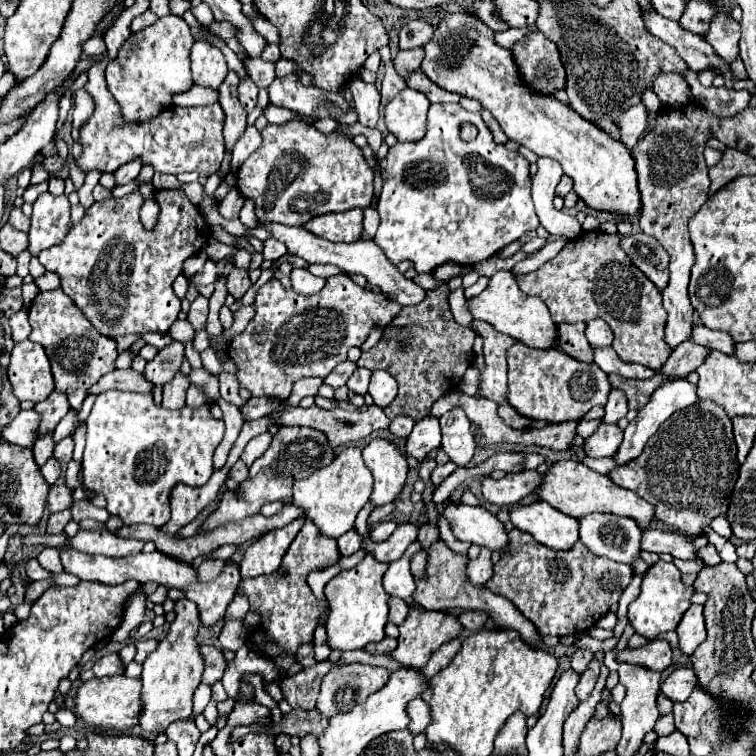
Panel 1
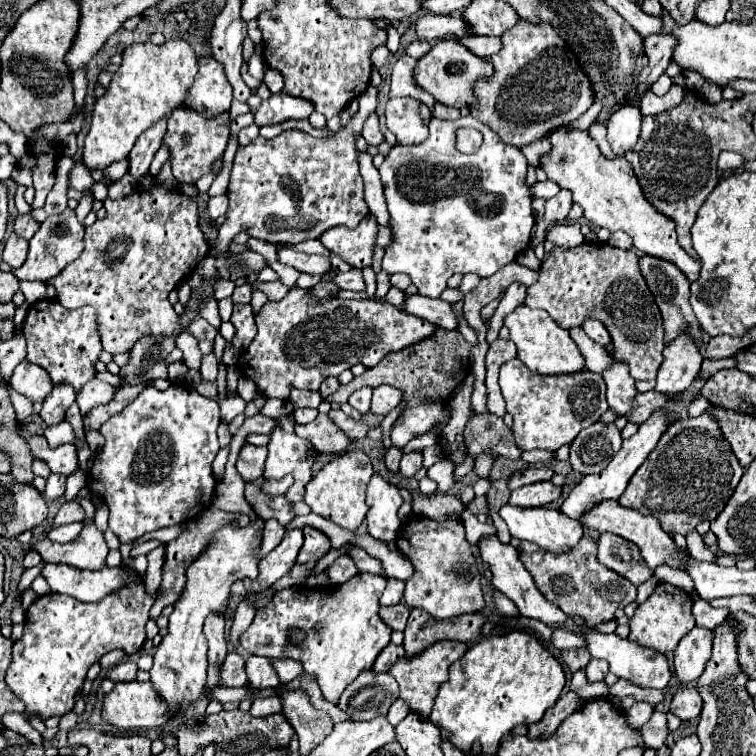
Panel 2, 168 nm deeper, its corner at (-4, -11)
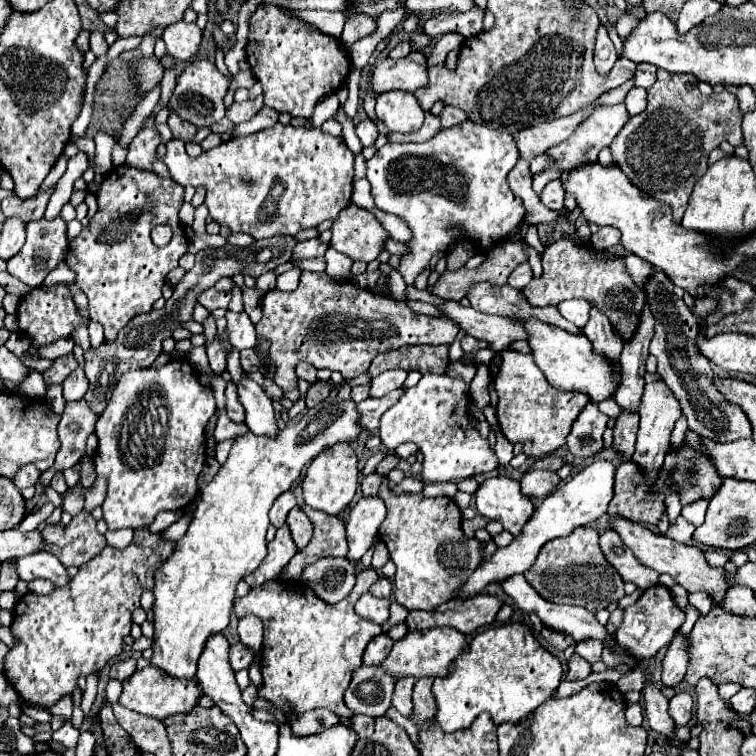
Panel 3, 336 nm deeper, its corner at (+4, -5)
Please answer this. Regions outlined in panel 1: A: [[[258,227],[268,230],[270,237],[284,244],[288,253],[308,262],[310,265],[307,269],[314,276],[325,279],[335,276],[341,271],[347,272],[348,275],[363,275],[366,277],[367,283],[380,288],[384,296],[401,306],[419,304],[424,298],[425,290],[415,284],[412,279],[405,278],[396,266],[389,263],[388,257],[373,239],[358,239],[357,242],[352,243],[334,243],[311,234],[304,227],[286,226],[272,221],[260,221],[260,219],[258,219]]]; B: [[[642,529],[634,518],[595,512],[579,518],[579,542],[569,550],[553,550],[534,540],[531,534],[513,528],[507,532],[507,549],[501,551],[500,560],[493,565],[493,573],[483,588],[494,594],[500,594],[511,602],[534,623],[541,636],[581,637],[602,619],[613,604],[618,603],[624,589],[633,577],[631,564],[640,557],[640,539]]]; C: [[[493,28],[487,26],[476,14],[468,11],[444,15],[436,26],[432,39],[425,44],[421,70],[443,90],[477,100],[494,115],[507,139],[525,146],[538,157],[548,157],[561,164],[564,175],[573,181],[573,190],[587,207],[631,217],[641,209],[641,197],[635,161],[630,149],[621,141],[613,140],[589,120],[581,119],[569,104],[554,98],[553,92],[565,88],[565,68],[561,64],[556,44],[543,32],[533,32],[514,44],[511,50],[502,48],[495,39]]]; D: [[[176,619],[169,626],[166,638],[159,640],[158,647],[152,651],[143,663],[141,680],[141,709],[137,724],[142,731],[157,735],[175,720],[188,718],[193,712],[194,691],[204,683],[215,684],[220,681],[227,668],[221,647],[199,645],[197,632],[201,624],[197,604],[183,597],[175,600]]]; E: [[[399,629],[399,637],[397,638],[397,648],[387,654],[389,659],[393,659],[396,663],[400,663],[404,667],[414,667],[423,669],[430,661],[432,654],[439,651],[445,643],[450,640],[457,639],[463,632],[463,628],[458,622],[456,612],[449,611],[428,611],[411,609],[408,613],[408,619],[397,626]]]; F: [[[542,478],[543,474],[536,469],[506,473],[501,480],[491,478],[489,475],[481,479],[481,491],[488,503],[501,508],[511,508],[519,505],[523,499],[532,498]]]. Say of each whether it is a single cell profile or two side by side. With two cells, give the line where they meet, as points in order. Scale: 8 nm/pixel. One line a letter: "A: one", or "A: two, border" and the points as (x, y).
A: two, border (310, 264), (330, 263), (340, 271)
B: two, border (579, 541), (595, 555), (630, 565)
C: two, border (511, 50), (511, 55), (519, 70), (521, 79), (533, 89), (552, 95)
D: two, border (199, 645), (198, 651), (203, 666), (201, 682)
E: one
F: one

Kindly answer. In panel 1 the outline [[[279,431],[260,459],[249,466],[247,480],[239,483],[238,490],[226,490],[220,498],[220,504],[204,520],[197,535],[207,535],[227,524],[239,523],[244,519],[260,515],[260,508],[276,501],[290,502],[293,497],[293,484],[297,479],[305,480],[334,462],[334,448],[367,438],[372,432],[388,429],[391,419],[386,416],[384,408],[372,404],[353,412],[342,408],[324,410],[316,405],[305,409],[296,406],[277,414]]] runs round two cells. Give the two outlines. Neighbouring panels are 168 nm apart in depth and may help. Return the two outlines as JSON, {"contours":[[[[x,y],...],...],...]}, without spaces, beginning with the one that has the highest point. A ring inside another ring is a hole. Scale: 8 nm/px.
{"contours":[[[[376,404],[358,410],[355,409],[353,412],[343,410],[340,407],[324,410],[313,405],[304,410],[304,408],[296,406],[277,414],[277,420],[279,426],[302,426],[320,430],[320,432],[323,432],[324,435],[327,436],[328,443],[332,445],[333,448],[338,448],[338,446],[354,442],[355,440],[367,438],[367,436],[374,431],[385,428],[388,429],[391,422],[391,419],[386,416],[384,408]]],[[[279,426],[279,431],[273,437],[268,450],[249,466],[247,480],[239,483],[238,490],[226,490],[222,494],[220,504],[204,520],[197,535],[207,535],[217,528],[227,527],[227,524],[239,523],[241,520],[260,515],[260,508],[271,502],[290,502],[295,481],[305,480],[314,472],[320,471],[320,468],[329,466],[336,456],[327,436],[320,430],[302,426]]]]}

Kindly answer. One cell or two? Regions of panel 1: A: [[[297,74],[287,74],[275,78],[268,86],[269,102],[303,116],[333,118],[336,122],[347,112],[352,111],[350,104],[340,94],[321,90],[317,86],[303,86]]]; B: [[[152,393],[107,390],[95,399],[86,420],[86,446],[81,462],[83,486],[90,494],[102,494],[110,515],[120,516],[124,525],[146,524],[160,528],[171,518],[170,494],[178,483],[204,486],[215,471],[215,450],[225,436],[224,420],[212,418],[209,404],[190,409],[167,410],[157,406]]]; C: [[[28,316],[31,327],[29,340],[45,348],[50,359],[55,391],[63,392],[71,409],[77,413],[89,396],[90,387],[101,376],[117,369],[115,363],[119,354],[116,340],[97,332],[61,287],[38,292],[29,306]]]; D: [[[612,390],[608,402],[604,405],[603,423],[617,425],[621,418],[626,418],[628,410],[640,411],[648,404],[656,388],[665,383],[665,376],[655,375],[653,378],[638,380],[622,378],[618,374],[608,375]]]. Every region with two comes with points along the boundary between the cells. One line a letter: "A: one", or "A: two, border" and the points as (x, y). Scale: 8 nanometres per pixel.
A: one
B: one
C: one
D: two, border (612, 388), (618, 388), (624, 394), (629, 409)

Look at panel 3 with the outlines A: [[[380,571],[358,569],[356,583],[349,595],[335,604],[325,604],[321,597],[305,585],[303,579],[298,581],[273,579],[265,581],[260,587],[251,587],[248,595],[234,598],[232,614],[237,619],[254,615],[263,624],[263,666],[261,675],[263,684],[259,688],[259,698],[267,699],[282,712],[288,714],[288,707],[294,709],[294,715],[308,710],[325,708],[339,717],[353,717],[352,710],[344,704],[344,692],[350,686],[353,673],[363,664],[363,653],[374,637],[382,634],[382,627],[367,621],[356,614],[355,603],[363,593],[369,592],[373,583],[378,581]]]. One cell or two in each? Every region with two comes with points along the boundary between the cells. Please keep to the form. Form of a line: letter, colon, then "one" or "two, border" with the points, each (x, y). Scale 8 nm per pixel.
A: one

